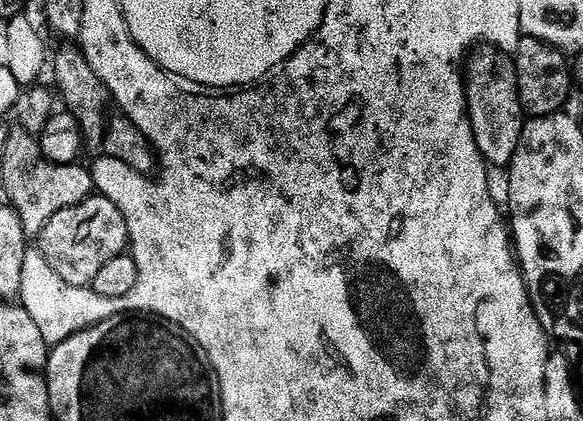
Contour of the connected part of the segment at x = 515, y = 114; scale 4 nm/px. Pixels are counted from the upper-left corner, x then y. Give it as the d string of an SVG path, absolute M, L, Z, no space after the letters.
M493 47L478 49L473 63L474 66L478 65L478 73L474 71L474 85L478 85L478 81L482 81L482 85L490 81L486 89L476 94L476 105L478 101L479 107L482 108L482 118L477 118L476 121L478 146L483 157L495 170L505 170L514 164L514 156L523 148L524 134L528 129L528 114L522 108L518 90L518 66L511 54Z

